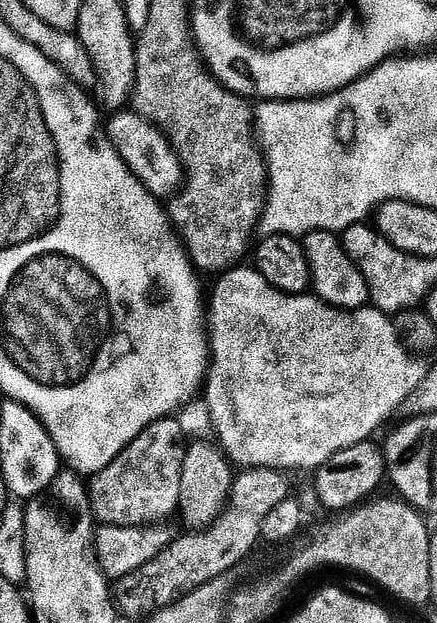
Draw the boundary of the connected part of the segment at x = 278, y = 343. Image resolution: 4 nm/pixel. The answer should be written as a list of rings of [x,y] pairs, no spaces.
[[[242,267],[221,273],[214,297],[208,300],[208,343],[212,359],[204,396],[206,392],[210,420],[218,431],[217,443],[242,470],[321,469],[333,461],[330,459],[337,452],[364,443],[397,414],[398,407],[419,385],[415,357],[402,343],[393,319],[378,332],[378,340],[370,348],[362,348],[362,340],[350,336],[346,328],[342,332],[330,332],[330,316],[318,304],[310,304],[310,294],[282,292],[268,283],[257,268]]]

